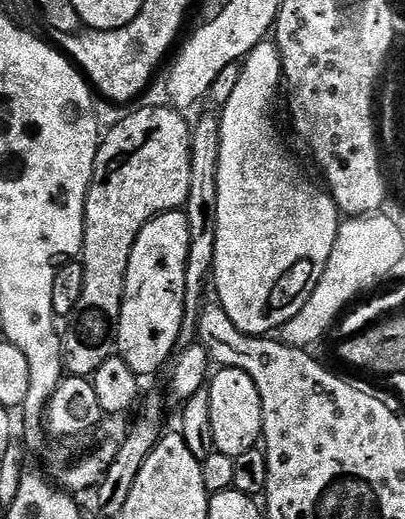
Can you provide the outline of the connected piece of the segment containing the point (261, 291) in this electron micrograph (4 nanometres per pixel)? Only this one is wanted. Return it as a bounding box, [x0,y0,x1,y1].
[213,39,341,337]

